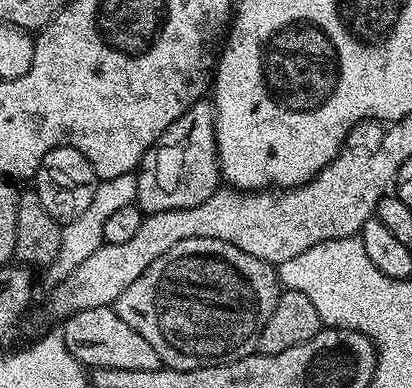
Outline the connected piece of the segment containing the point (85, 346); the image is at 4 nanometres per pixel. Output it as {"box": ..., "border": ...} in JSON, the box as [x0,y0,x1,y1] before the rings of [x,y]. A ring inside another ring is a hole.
{"box":[60,305,163,371],"border":[[[105,305],[104,307],[92,307],[79,313],[72,313],[61,322],[60,332],[62,339],[70,354],[84,367],[90,369],[103,369],[104,367],[116,367],[120,371],[152,371],[163,368],[162,360],[152,351],[152,343],[144,340],[144,335],[132,331],[124,319],[120,319],[117,308]]]}

